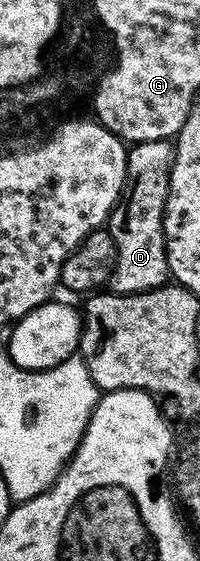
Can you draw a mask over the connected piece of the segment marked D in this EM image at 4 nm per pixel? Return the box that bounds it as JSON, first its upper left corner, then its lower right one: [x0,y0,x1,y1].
[106,141,173,293]

